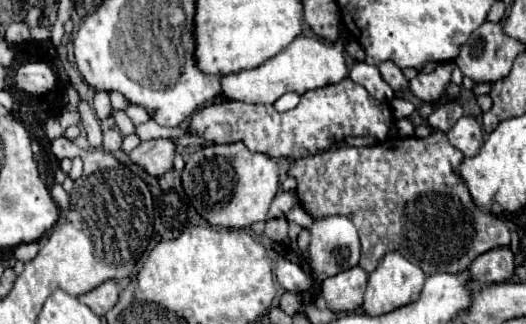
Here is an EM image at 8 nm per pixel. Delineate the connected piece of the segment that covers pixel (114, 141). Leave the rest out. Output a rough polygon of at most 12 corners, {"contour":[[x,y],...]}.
{"contour":[[117,129],[103,133],[103,149],[109,153],[121,149]]}

